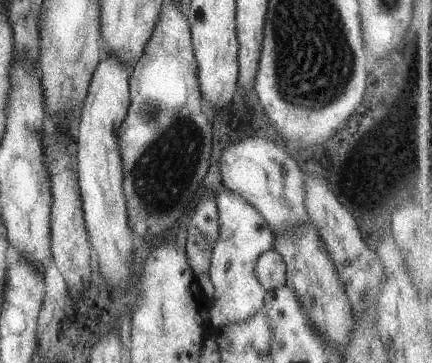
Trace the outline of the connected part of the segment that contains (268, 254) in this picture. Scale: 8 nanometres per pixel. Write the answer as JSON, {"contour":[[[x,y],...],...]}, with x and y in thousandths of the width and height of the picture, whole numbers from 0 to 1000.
{"contour":[[[634,683],[606,694],[588,727],[595,777],[613,804],[657,785],[660,747],[655,713]]]}

